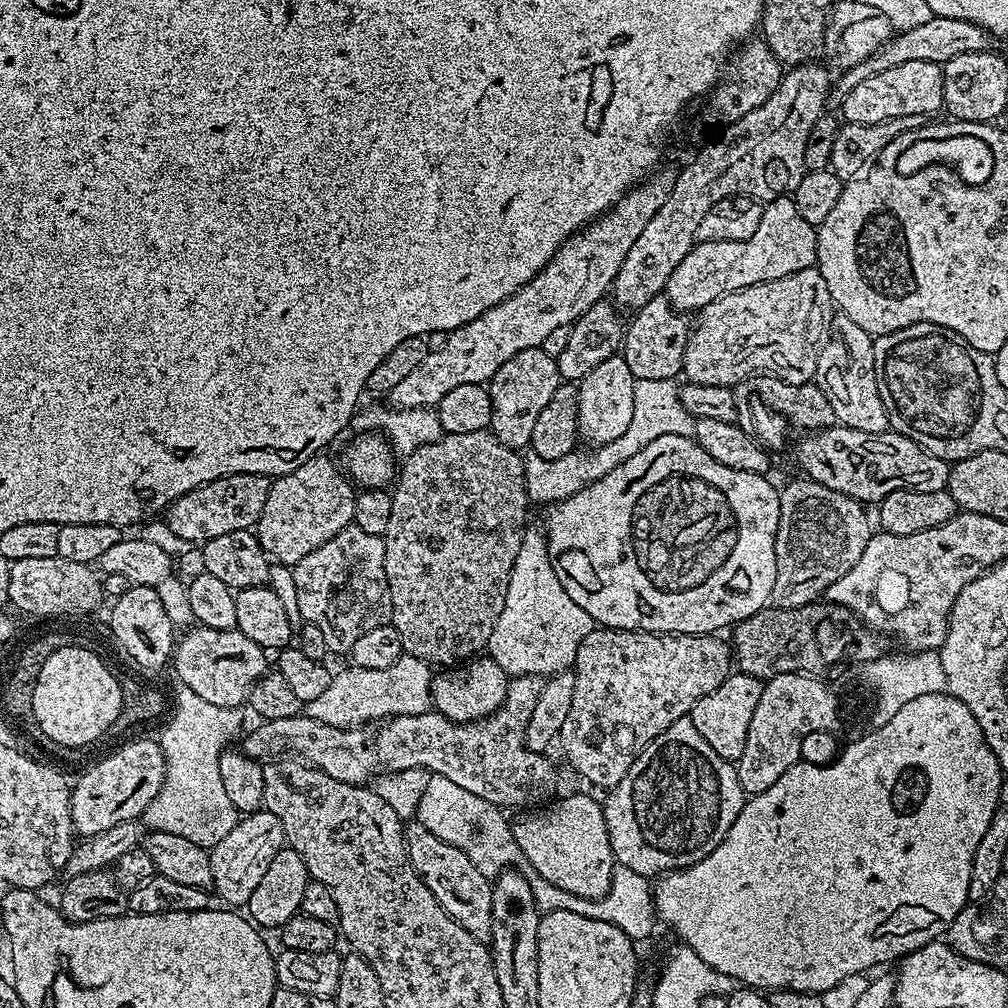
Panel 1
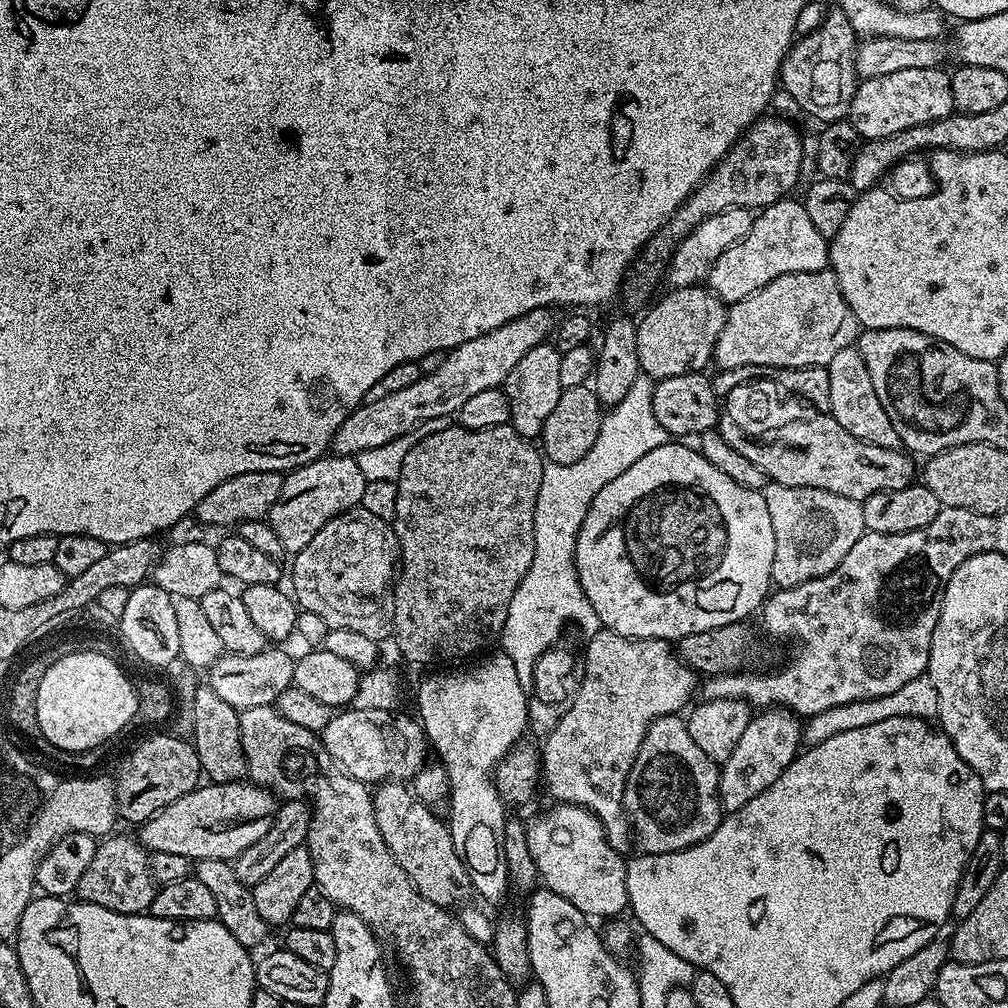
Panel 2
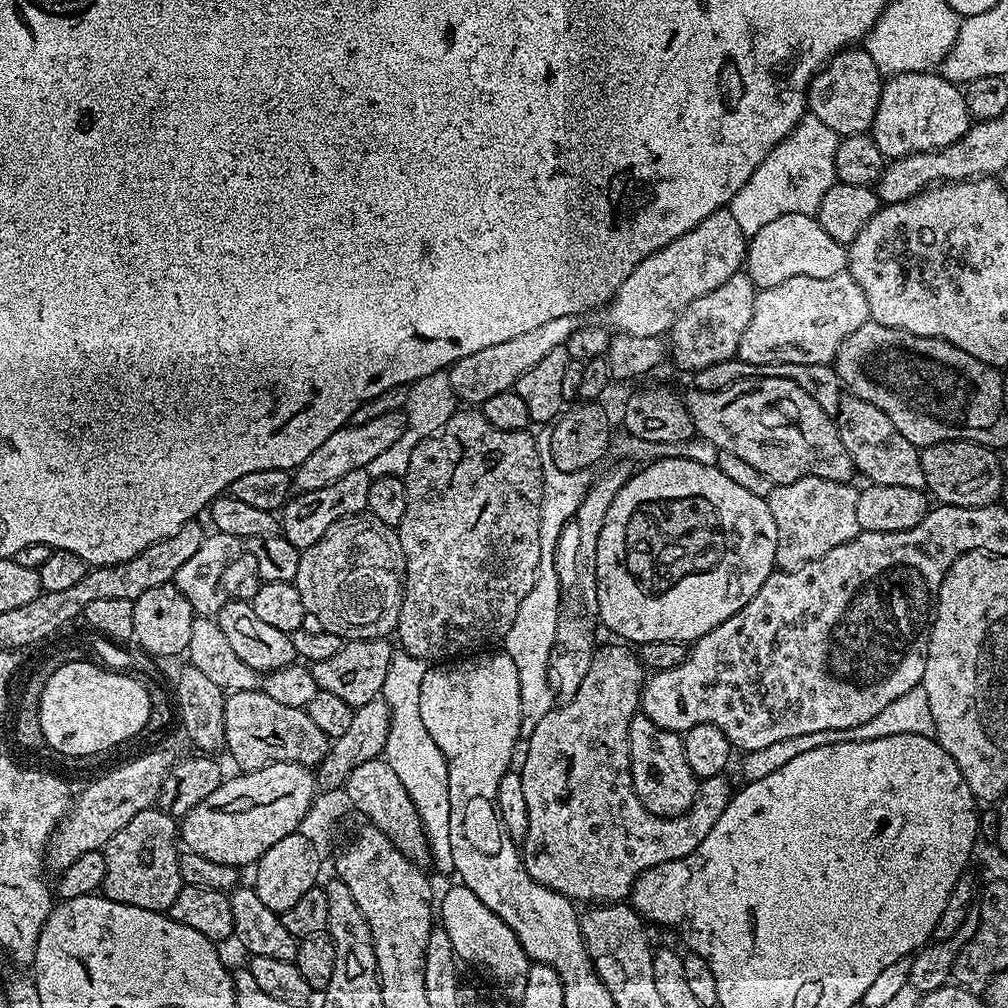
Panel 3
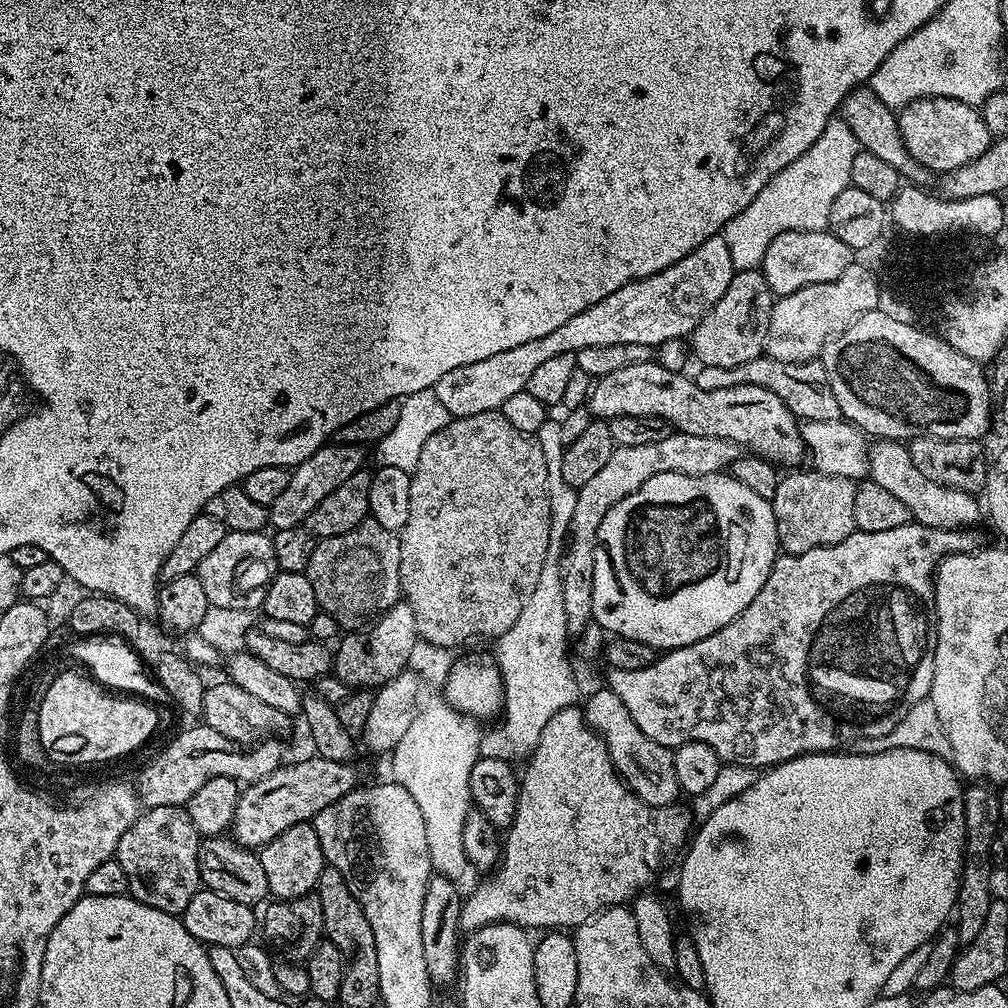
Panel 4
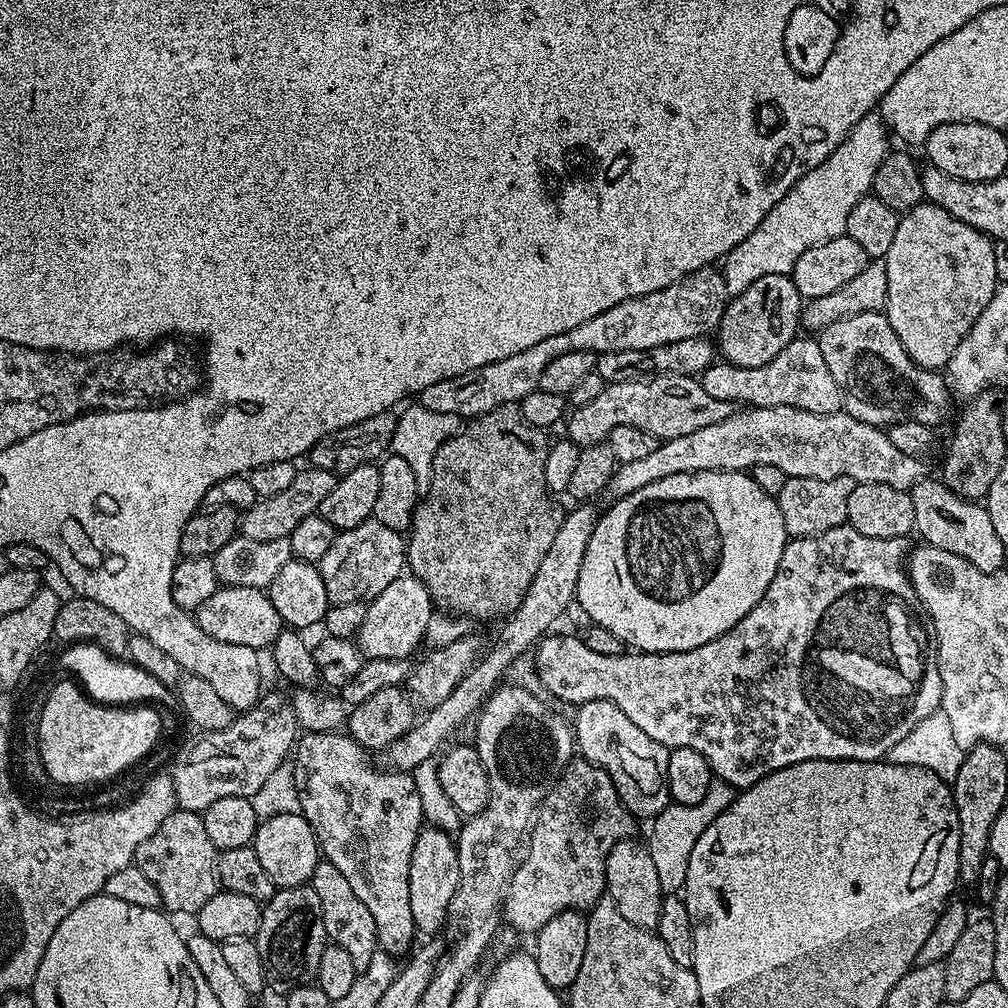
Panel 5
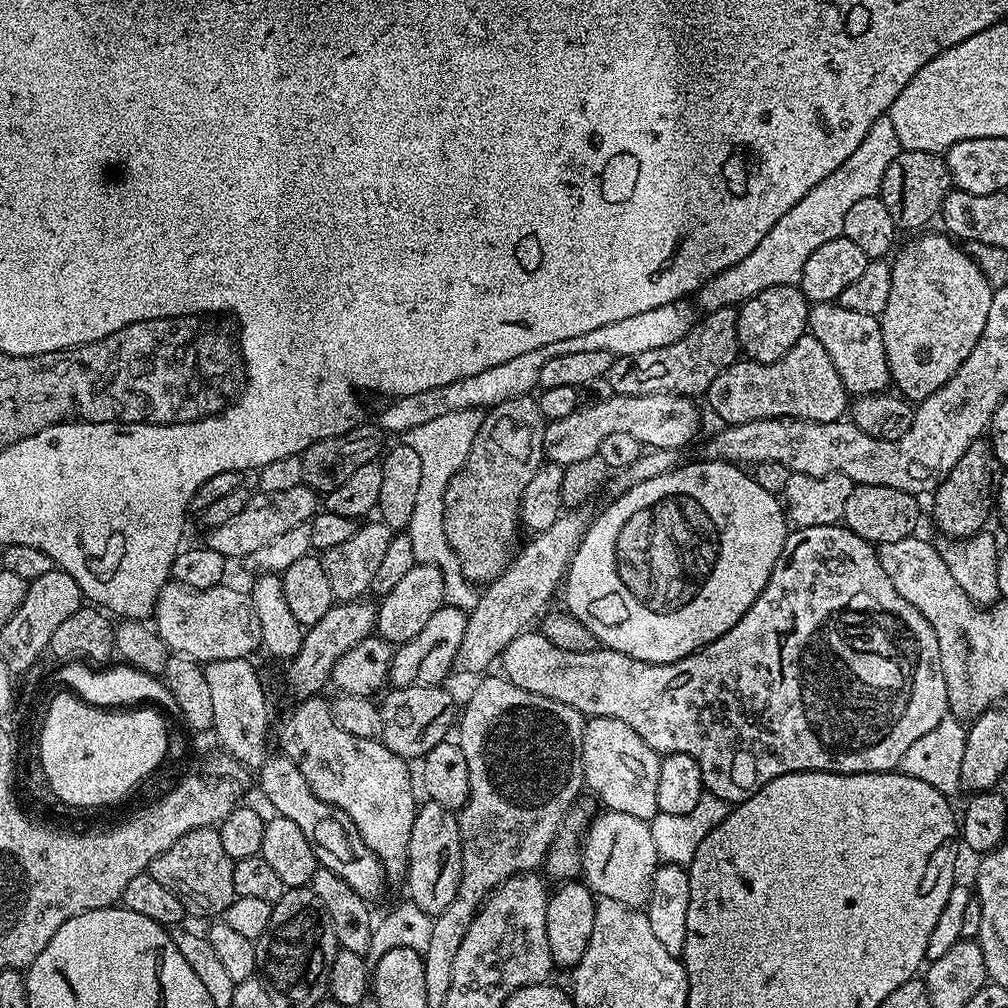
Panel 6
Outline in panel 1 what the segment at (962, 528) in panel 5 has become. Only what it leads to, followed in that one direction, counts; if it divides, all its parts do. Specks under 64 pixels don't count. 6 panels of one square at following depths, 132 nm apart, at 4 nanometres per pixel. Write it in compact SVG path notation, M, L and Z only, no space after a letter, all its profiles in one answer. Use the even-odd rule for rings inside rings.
M837 315L830 324L828 343L818 354L818 366L814 382L826 394L826 402L834 409L837 421L845 428L863 432L889 431L888 415L882 406L882 394L878 394L878 382L874 374L874 337L862 326L850 322L850 318Z

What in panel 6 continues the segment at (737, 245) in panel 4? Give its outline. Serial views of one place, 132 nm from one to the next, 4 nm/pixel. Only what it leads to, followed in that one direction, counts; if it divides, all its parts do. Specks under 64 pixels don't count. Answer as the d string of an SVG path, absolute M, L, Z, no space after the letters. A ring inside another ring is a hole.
M888 115L879 116L874 120L857 150L846 158L846 162L818 186L806 194L774 226L770 226L770 234L742 258L742 262L734 262L726 270L722 270L714 278L710 278L695 293L694 300L701 313L717 312L723 308L736 308L750 298L762 294L762 290L770 290L774 286L796 286L802 278L802 266L810 259L810 254L818 250L826 242L843 236L846 214L859 199L879 195L882 176L886 167L902 151L895 133L894 124Z

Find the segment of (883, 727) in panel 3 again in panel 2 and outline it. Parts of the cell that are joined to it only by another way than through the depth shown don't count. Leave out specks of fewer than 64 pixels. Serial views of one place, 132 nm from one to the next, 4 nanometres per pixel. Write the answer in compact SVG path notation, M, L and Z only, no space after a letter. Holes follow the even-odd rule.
M925 674L906 682L902 690L894 690L894 694L886 694L877 700L859 700L846 702L842 706L834 706L830 710L822 710L822 714L807 717L802 728L802 740L811 746L826 742L826 738L834 738L834 734L846 734L846 730L859 730L862 726L870 726L874 722L886 722L886 718L913 716L919 720L931 721L939 717L938 690L934 690L934 682Z

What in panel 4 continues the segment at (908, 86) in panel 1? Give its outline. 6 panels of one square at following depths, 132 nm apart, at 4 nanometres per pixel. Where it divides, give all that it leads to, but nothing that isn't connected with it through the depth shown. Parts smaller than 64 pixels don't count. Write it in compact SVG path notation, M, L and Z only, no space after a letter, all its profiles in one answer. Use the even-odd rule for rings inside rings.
M922 98L899 109L900 134L910 150L910 158L922 162L934 174L943 174L974 162L990 145L993 136L982 122L979 107L958 102L954 98Z

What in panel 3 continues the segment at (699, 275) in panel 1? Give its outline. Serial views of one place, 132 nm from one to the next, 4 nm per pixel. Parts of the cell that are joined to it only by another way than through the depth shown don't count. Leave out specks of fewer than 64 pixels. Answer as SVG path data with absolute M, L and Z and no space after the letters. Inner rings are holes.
M782 214L758 234L750 237L746 244L746 271L757 289L778 286L786 278L834 278L848 266L848 250L845 245L834 242L826 230L816 221L815 215Z

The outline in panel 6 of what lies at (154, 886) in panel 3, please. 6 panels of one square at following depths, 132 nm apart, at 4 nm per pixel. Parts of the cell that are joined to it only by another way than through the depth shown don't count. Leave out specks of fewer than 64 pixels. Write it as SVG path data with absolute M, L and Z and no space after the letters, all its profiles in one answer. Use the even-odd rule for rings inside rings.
M215 827L199 828L190 830L182 838L178 838L178 842L174 842L174 846L170 846L170 850L166 850L161 856L154 858L150 871L154 878L158 878L158 882L162 882L162 886L166 886L170 890L174 890L174 894L178 894L178 898L184 904L184 911L189 917L220 918L237 897L234 894L233 863L234 861L226 854L226 850L222 850L222 838L219 831Z

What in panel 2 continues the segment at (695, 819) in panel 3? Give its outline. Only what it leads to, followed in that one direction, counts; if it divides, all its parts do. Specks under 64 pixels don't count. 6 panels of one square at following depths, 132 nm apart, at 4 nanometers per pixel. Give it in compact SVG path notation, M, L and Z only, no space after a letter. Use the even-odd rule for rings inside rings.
M607 630L593 632L587 640L588 649L582 652L578 694L558 726L542 740L542 784L545 789L548 787L553 801L576 804L593 812L600 819L610 846L624 854L628 840L630 844L630 825L624 815L624 787L632 769L632 757L642 746L642 738L657 716L675 716L681 711L679 708L689 707L688 699L698 688L698 676L667 640L632 640ZM773 706L757 711L746 726L738 746L720 768L720 806L725 813L739 812L750 798L758 798L766 786L774 786L782 778L782 770L790 766L802 748L802 720L787 708Z

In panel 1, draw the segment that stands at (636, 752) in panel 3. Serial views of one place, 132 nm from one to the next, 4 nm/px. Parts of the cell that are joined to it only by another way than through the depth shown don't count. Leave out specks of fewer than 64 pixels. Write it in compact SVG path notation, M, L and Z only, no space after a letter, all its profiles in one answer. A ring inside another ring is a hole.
M676 718L657 731L654 739L632 757L630 770L602 800L606 830L615 863L649 878L659 878L677 868L689 868L709 856L720 845L722 838L734 826L734 818L744 809L746 794L738 782L736 765L731 760L718 758L709 744L702 742L702 734L694 730L690 718Z

